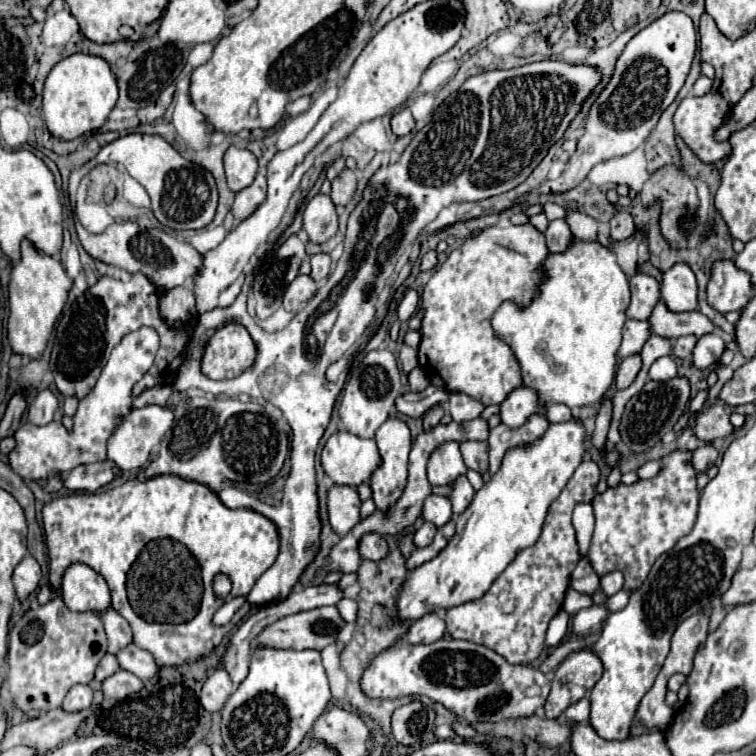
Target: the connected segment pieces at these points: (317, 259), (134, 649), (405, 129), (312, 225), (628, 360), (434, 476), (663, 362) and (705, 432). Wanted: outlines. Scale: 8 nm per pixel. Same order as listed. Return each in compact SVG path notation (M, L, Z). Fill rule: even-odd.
M317 253L311 257L311 279L313 281L327 279L329 269L331 269L331 257L327 253Z
M131 643L123 651L119 651L117 661L119 661L121 669L131 671L133 675L137 675L143 681L153 679L159 673L159 667L157 667L153 655L145 649L139 649L135 643Z
M407 107L399 109L397 113L393 113L393 117L391 117L391 129L393 129L393 133L397 137L403 137L403 135L411 133L413 127L415 127L415 121L413 121L413 115L411 115L411 111Z
M315 195L303 213L303 229L313 243L325 243L337 233L337 213L329 195Z
M639 355L625 357L625 359L619 363L619 369L617 369L617 377L615 377L617 389L627 389L627 387L635 381L639 369L641 369L641 357L639 357Z
M455 441L443 443L441 447L437 447L431 453L429 465L427 465L427 475L429 475L429 483L433 487L453 485L453 481L465 473L467 473L467 467L463 463L459 443L455 443Z
M659 357L651 369L649 369L649 377L655 379L655 381L667 381L667 379L673 379L677 375L677 367L675 367L675 361L671 357Z
M721 403L709 405L695 419L695 435L705 443L713 443L715 439L725 439L731 433L733 433L733 425Z

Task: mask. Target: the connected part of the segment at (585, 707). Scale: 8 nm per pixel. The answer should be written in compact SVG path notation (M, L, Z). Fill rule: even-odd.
M583 697L579 703L571 705L571 707L565 711L565 715L569 717L571 723L585 723L585 721L589 721L589 699Z

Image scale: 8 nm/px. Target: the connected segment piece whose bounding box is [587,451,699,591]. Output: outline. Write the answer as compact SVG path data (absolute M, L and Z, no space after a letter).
M673 451L663 457L663 471L653 479L641 479L635 485L621 483L597 495L593 499L595 531L587 555L595 573L603 577L611 571L621 571L625 575L625 591L641 587L655 559L693 529L697 503L699 491L691 451Z

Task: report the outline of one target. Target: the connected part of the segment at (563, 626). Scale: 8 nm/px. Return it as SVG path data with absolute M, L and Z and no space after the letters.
M561 609L549 623L549 629L547 629L547 637L545 637L545 643L549 647L555 647L563 641L563 637L567 635L567 623L569 623L569 615Z

